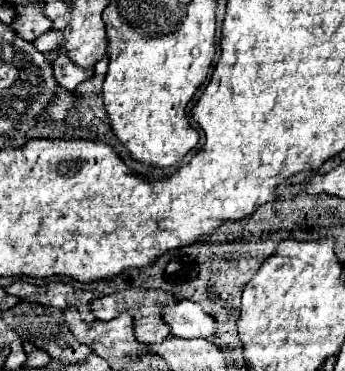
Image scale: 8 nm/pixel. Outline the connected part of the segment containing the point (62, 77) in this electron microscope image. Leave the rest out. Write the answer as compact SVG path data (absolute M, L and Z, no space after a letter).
M60 51L58 57L56 57L56 61L54 61L54 75L56 75L56 81L64 89L72 91L78 83L90 79L94 73L92 71L84 71L82 67L74 67L74 63L68 63L68 61L70 59L64 55L64 51Z

